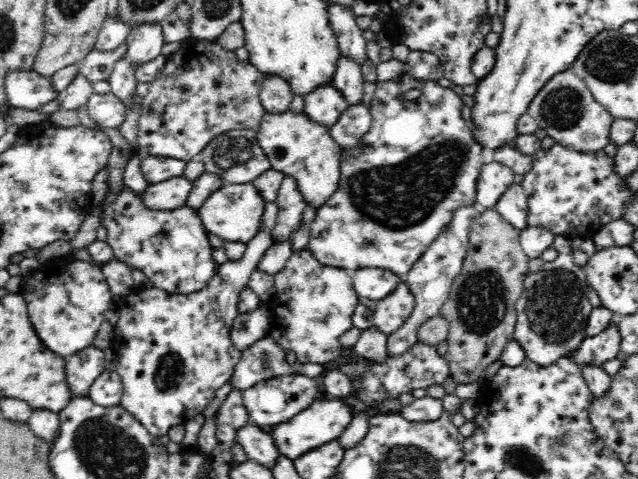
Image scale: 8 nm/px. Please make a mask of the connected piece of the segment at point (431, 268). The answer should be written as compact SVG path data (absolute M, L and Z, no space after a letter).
M474 203L457 206L457 209L453 210L446 228L438 234L438 238L426 248L422 256L414 262L412 268L405 272L403 283L411 290L414 297L414 308L408 320L406 320L406 324L387 337L387 358L406 354L417 342L418 327L429 318L438 316L441 306L448 300L452 283L460 274L464 258L468 254L470 228L473 225L473 218L482 210L481 206Z

